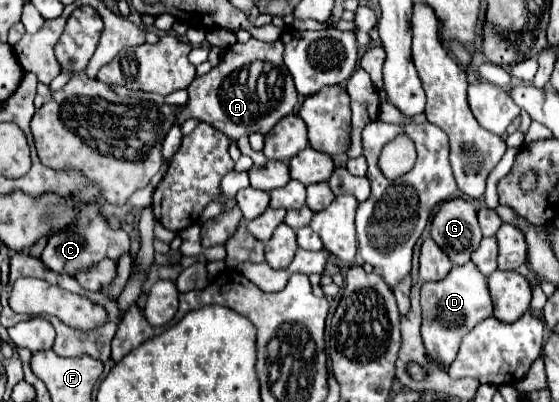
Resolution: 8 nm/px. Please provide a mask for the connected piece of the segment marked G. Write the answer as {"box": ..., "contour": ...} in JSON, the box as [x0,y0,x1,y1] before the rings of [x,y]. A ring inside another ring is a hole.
{"box":[431,198,483,266],"contour":[[[463,198],[443,202],[433,216],[431,236],[451,258],[453,266],[463,266],[469,262],[473,250],[483,238],[477,224],[475,206]]]}

